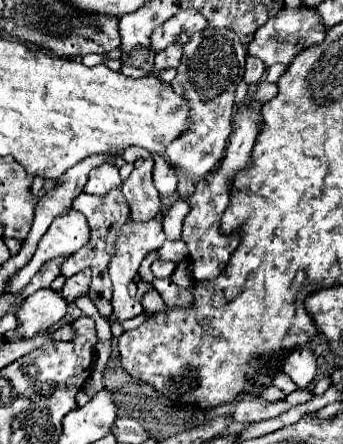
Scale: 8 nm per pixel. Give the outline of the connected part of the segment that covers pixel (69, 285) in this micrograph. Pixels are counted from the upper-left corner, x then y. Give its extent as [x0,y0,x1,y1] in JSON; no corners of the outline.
[61,268,91,302]

